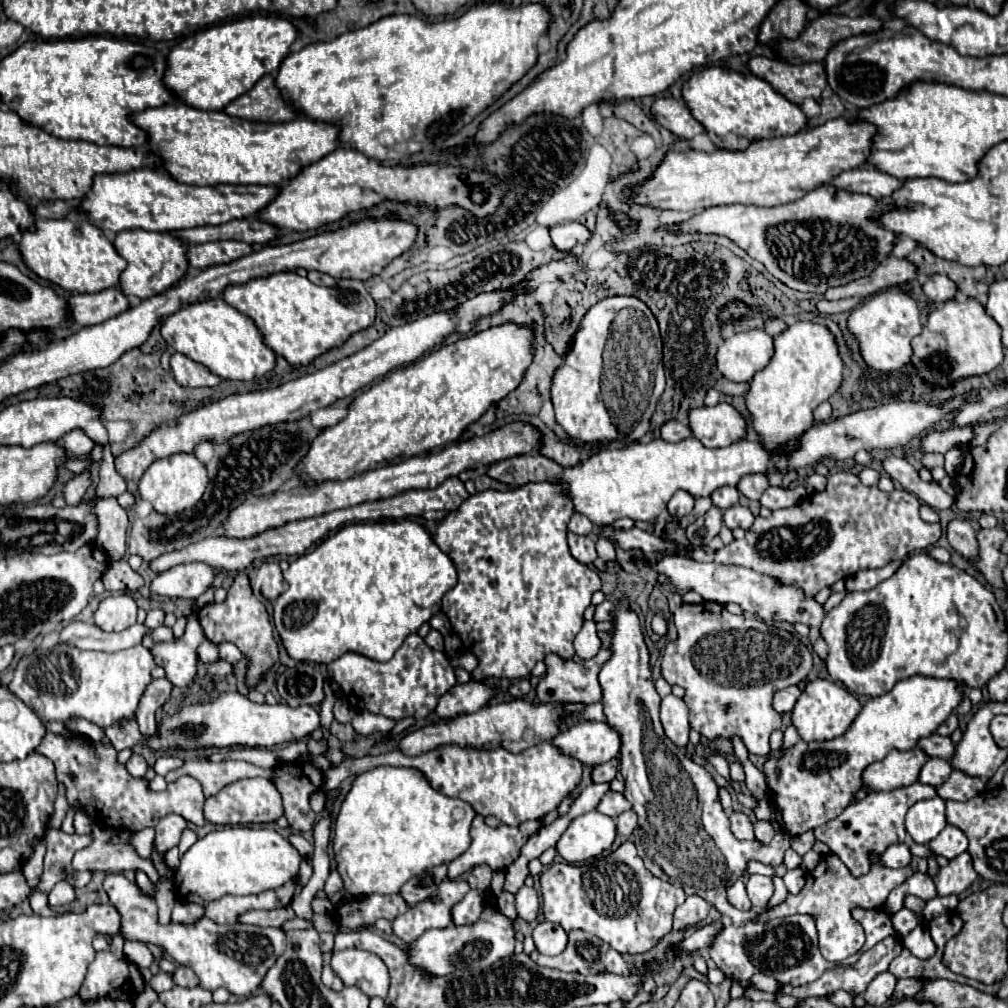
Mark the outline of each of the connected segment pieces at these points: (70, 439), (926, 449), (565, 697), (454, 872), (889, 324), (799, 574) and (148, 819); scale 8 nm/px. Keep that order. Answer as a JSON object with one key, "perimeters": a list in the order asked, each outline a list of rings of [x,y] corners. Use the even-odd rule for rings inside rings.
{"perimeters":[[[[72,430],[60,440],[60,446],[68,458],[86,458],[94,448],[94,442],[82,430]]],[[[976,422],[968,426],[952,424],[944,430],[932,430],[922,438],[920,450],[922,454],[930,454],[930,452],[946,454],[952,448],[966,448],[974,438],[974,428],[976,428]]],[[[600,650],[594,658],[590,660],[578,660],[578,658],[558,658],[558,654],[548,654],[544,658],[546,664],[546,674],[542,676],[542,680],[536,686],[536,698],[538,704],[592,704],[598,702],[602,698],[602,690],[600,690],[600,682],[598,682],[598,672],[602,668],[602,664],[610,658],[610,650]]],[[[476,816],[474,822],[472,822],[472,828],[470,828],[472,844],[470,844],[470,848],[468,848],[462,856],[458,856],[456,860],[452,860],[452,862],[448,864],[448,878],[454,880],[454,878],[458,878],[460,874],[464,874],[464,872],[468,872],[468,870],[472,870],[472,868],[478,866],[478,864],[488,864],[492,870],[504,870],[504,868],[508,868],[508,866],[518,858],[520,848],[524,846],[524,842],[526,842],[532,834],[536,834],[540,828],[542,828],[542,820],[526,822],[526,832],[520,830],[520,828],[506,826],[506,824],[500,824],[500,826],[492,828],[492,826],[488,826],[488,824],[484,822],[484,816]]],[[[884,290],[868,298],[862,306],[850,312],[848,330],[856,336],[862,360],[878,372],[894,372],[910,362],[912,338],[920,334],[920,310],[918,304],[904,292]]],[[[836,472],[828,476],[828,486],[824,492],[816,492],[808,496],[804,502],[776,510],[770,518],[756,518],[750,530],[742,540],[734,540],[732,544],[724,546],[722,550],[708,554],[704,550],[694,550],[690,556],[700,562],[720,562],[720,564],[736,564],[744,568],[752,568],[756,572],[774,576],[780,582],[800,586],[806,596],[816,596],[824,586],[832,586],[834,582],[848,578],[860,570],[868,568],[882,568],[896,558],[906,558],[910,552],[926,550],[938,544],[942,536],[940,524],[926,524],[920,514],[920,500],[910,494],[908,490],[896,488],[892,494],[886,494],[878,488],[868,488],[860,482],[856,474],[850,472]]],[[[46,732],[36,752],[54,762],[58,782],[66,788],[68,806],[76,812],[88,814],[100,826],[112,830],[118,828],[128,832],[140,832],[144,828],[154,828],[158,824],[158,818],[164,818],[166,814],[180,814],[196,826],[206,824],[202,816],[206,798],[198,780],[182,776],[174,784],[168,784],[164,792],[154,792],[150,790],[146,778],[130,776],[126,766],[118,762],[118,752],[114,750],[114,746],[110,746],[108,738],[94,742],[82,736],[62,736]]]]}

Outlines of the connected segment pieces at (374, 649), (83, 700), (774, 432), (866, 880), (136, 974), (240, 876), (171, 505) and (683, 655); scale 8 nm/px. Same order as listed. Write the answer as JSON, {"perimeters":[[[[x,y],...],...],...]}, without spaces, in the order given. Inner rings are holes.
{"perimeters":[[[[410,518],[342,526],[312,552],[302,554],[284,572],[288,590],[274,600],[274,624],[290,658],[330,664],[346,652],[388,662],[408,634],[428,622],[442,596],[456,584],[452,560],[430,540],[430,534]]],[[[58,644],[52,650],[40,648],[34,650],[34,654],[22,658],[16,666],[10,690],[48,722],[62,722],[78,716],[108,728],[134,716],[144,688],[152,682],[152,668],[152,654],[142,644],[112,654],[84,652]],[[72,676],[76,678],[76,686],[72,686]]],[[[796,322],[794,326],[784,330],[780,336],[774,338],[774,348],[776,352],[770,364],[764,370],[760,370],[750,382],[746,408],[752,414],[752,426],[760,436],[760,444],[766,450],[770,450],[770,454],[784,454],[788,450],[794,450],[794,446],[798,446],[798,438],[806,430],[810,430],[810,426],[814,426],[814,410],[840,388],[844,364],[838,356],[832,332],[812,322]]],[[[828,854],[828,856],[822,856],[818,866],[812,870],[812,874],[806,874],[806,884],[800,894],[796,896],[788,894],[788,898],[780,906],[762,912],[758,916],[758,922],[772,920],[772,918],[786,918],[792,914],[810,914],[818,928],[818,947],[822,956],[828,962],[842,962],[864,946],[864,930],[858,928],[858,922],[854,922],[854,918],[850,916],[850,910],[856,906],[872,908],[872,910],[882,908],[888,894],[900,884],[904,884],[912,874],[914,872],[908,866],[898,870],[884,868],[878,864],[878,858],[872,854],[870,872],[860,878],[854,878],[846,868],[846,864],[836,854]]],[[[120,934],[112,936],[110,948],[106,952],[98,952],[96,960],[88,966],[86,980],[78,992],[82,1002],[96,1002],[98,998],[112,998],[112,1000],[134,1000],[144,990],[144,978],[134,962],[130,962],[124,954],[124,938]]],[[[226,825],[216,832],[210,832],[208,836],[200,838],[182,858],[180,866],[174,872],[174,886],[176,894],[184,902],[194,902],[200,906],[206,906],[212,900],[218,900],[226,894],[234,896],[244,896],[244,894],[260,894],[264,890],[280,888],[282,884],[294,880],[300,870],[300,862],[304,858],[300,852],[290,844],[288,838],[280,836],[276,830],[263,825],[249,827],[246,825]]],[[[174,454],[162,460],[154,460],[148,470],[144,472],[138,492],[144,500],[148,500],[154,510],[172,516],[182,510],[188,510],[196,506],[196,502],[202,498],[204,490],[208,486],[208,472],[206,466],[194,456],[194,454]]],[[[682,602],[680,606],[676,606],[672,616],[678,628],[678,638],[674,642],[668,642],[668,652],[664,654],[662,662],[662,676],[670,684],[678,684],[686,690],[684,702],[690,710],[690,726],[706,738],[730,738],[736,734],[744,740],[750,754],[766,756],[770,752],[770,734],[782,726],[780,714],[772,708],[772,696],[782,688],[800,684],[808,676],[808,672],[812,670],[812,652],[808,650],[808,646],[786,630],[768,626],[760,618],[748,620],[744,614],[730,614],[716,602]]]]}

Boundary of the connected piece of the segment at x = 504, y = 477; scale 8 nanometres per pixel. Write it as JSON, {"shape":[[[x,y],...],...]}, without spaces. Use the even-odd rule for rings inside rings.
{"shape":[[[538,452],[506,458],[488,468],[488,476],[510,486],[524,486],[528,482],[552,482],[560,474],[562,466]]]}

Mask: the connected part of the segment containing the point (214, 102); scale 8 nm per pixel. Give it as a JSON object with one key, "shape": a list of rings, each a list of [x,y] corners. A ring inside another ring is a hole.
{"shape":[[[254,14],[254,16],[246,16],[240,20],[232,20],[226,24],[200,30],[194,36],[180,42],[168,54],[168,68],[166,68],[164,82],[180,100],[184,100],[194,108],[224,110],[234,98],[238,98],[238,94],[246,94],[246,90],[250,90],[250,86],[254,86],[258,78],[276,72],[282,60],[290,54],[290,46],[298,40],[298,36],[300,32],[292,24],[292,20],[284,16],[270,16],[270,14]]]}

